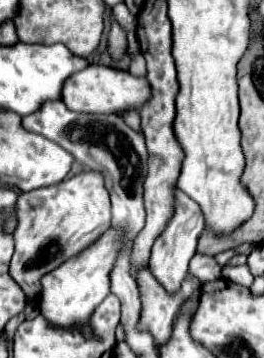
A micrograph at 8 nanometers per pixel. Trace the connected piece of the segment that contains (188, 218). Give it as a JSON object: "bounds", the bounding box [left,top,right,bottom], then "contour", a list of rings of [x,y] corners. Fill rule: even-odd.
{"bounds":[149,187,203,293],"contour":[[[175,187],[175,217],[171,217],[167,221],[165,231],[161,231],[159,239],[155,239],[153,249],[151,249],[151,261],[149,261],[151,273],[159,279],[159,283],[167,291],[175,293],[181,287],[183,279],[187,277],[189,261],[197,251],[197,239],[199,239],[201,231],[203,231],[203,213],[201,213],[199,205]]]}

